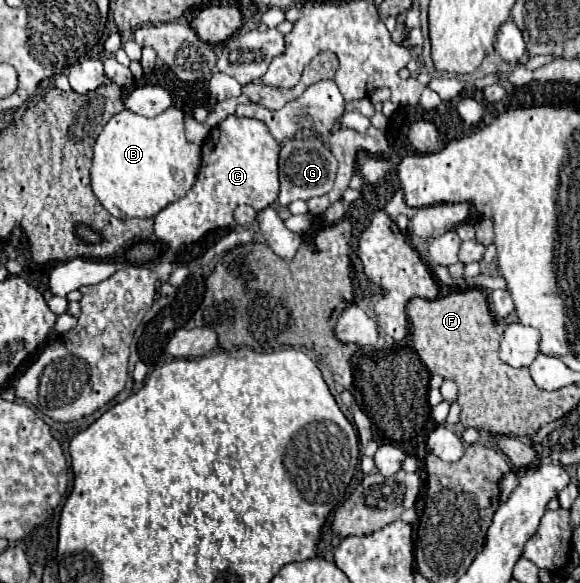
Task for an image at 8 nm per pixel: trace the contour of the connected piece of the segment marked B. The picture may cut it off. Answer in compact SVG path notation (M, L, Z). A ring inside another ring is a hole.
M168 108L154 118L140 116L130 110L122 110L112 116L104 126L94 144L94 160L92 160L92 190L100 204L116 218L154 218L162 208L170 202L188 194L188 190L196 182L196 174L200 170L200 146L190 144L184 134L184 114L178 108Z

